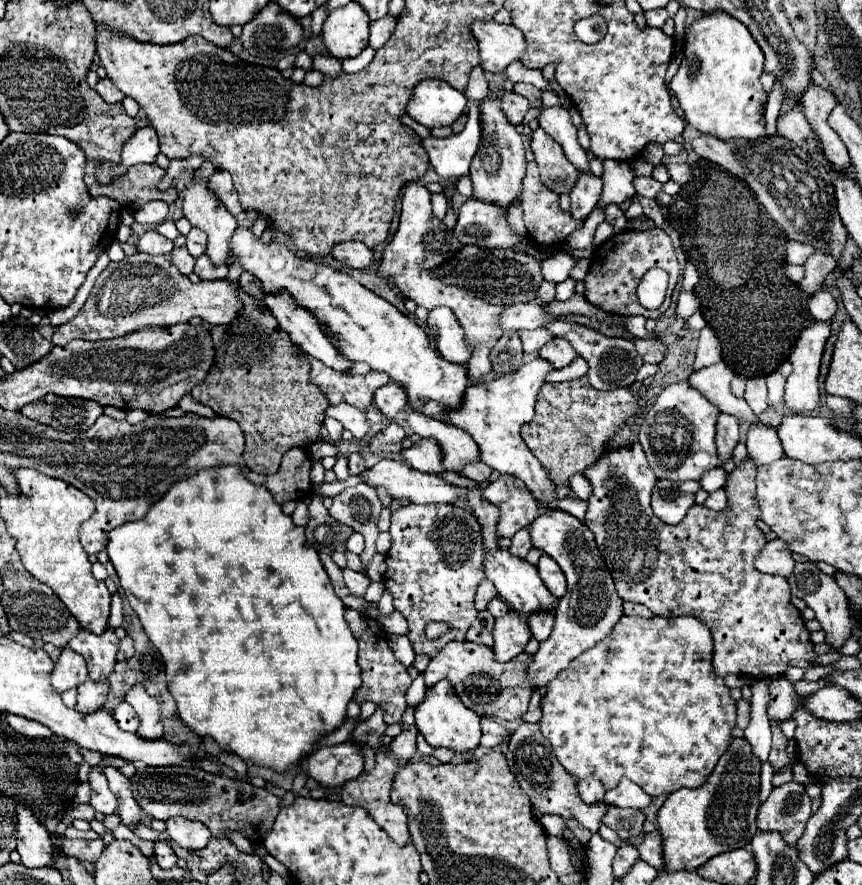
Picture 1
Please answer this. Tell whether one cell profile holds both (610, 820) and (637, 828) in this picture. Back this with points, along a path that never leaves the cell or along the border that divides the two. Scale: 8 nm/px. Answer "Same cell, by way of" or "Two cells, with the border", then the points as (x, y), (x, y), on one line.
Same cell, by way of (625, 822)

